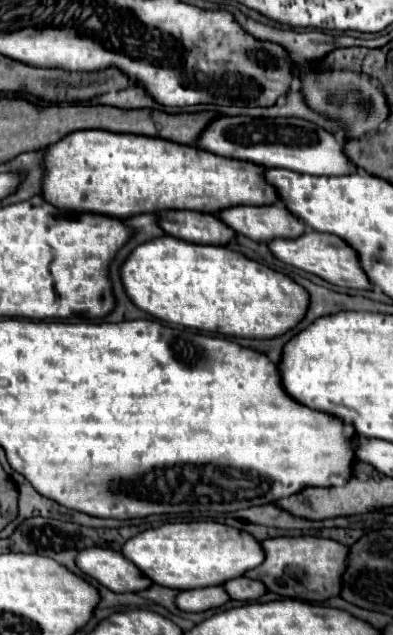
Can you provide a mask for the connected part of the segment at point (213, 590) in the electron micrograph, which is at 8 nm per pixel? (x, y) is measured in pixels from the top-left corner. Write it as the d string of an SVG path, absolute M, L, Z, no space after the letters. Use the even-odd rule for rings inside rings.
M220 585L200 587L200 589L180 591L176 597L176 607L182 611L206 611L206 609L216 609L226 601L228 601L228 595Z

